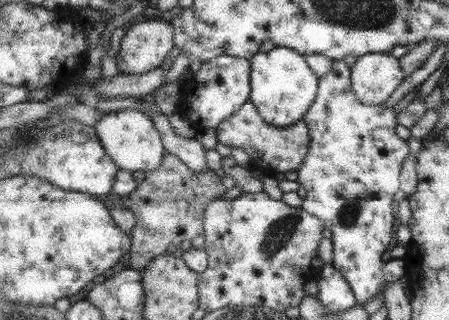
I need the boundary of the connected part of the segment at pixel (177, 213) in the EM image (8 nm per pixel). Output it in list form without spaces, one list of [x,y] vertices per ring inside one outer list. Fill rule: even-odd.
[[[167,153],[160,169],[146,172],[145,179],[136,191],[126,196],[98,195],[110,209],[114,204],[124,204],[137,218],[132,230],[132,250],[128,268],[145,271],[146,267],[160,255],[171,255],[180,248],[184,240],[194,240],[196,236],[206,236],[206,207],[214,200],[224,198],[227,189],[222,184],[222,173],[211,169],[196,172],[178,158]]]

